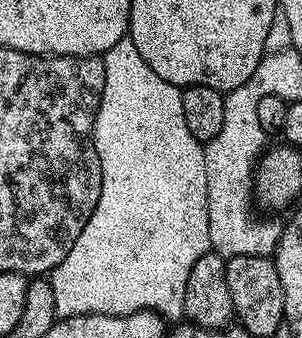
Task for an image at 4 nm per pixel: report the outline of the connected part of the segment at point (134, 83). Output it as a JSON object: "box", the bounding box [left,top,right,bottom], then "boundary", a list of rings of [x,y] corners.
{"box":[48,39,211,319],"boundary":[[[123,39],[120,43],[116,43],[116,47],[101,54],[101,59],[104,63],[104,91],[94,120],[94,146],[102,168],[102,190],[100,199],[96,203],[96,211],[92,211],[88,223],[84,223],[84,231],[80,231],[76,243],[72,243],[72,251],[68,251],[62,263],[50,270],[48,274],[52,299],[56,299],[54,316],[65,319],[81,313],[103,313],[113,317],[123,317],[145,309],[153,309],[164,319],[181,318],[184,314],[184,287],[188,287],[188,274],[192,271],[192,263],[196,263],[196,259],[200,259],[205,253],[211,252],[208,239],[208,171],[204,163],[206,150],[203,142],[198,141],[196,135],[192,135],[192,131],[188,131],[188,122],[184,119],[182,89],[160,79],[160,75],[156,75],[156,71],[152,71],[152,67],[144,63],[140,51],[136,51],[136,43]]]}

